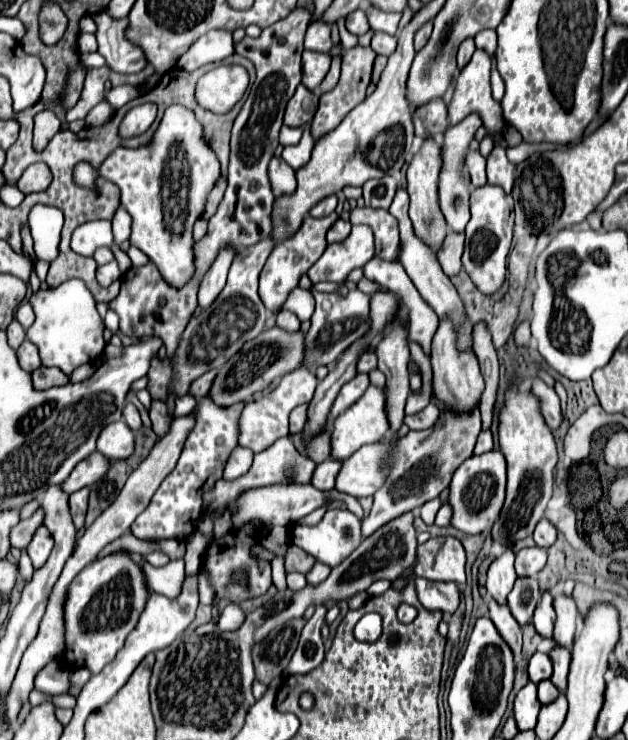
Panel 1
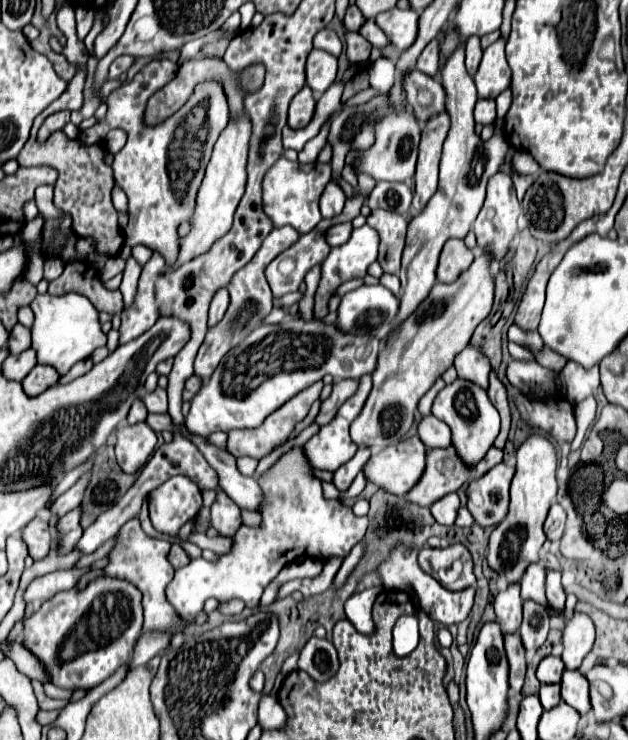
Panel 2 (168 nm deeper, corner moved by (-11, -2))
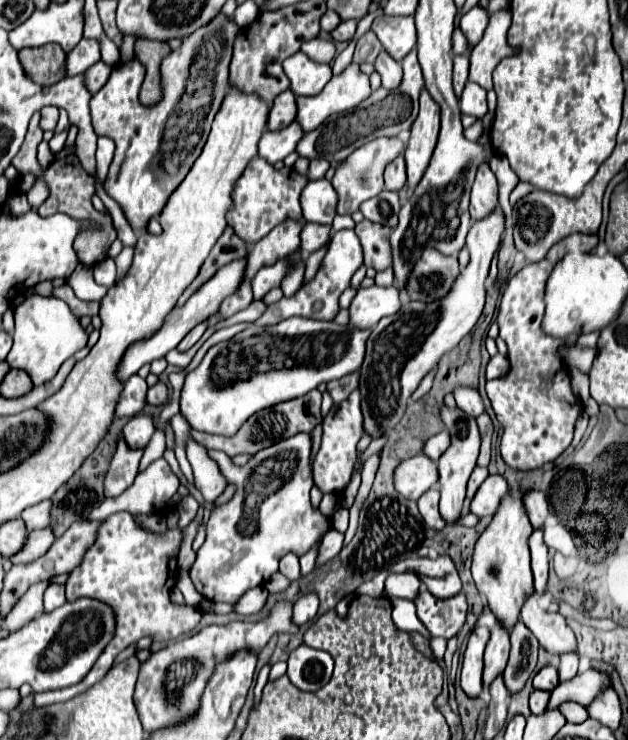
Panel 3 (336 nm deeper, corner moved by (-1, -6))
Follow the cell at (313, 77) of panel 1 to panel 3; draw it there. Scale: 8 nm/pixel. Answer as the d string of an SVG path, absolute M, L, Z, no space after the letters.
M301 51L285 59L283 69L291 79L291 91L295 95L317 95L333 77L329 65L315 63Z

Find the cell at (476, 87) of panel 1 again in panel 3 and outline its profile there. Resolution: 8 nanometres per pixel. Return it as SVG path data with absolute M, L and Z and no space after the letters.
M501 9L491 15L489 27L485 29L483 39L473 47L469 59L471 59L471 69L469 69L469 81L481 85L483 89L493 89L493 79L491 73L499 65L503 57L511 53L511 47L507 45L507 29L511 25L511 15L509 9Z

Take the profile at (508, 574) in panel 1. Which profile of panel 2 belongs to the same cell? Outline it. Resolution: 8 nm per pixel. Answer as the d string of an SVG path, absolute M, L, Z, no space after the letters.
M509 585L507 591L501 591L495 597L495 613L497 619L501 621L501 633L517 633L521 627L521 595L519 595L519 585Z

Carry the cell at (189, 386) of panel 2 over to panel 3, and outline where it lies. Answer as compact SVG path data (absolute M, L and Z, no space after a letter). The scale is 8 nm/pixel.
M159 381L155 387L149 387L147 391L149 405L167 405L167 399L169 399L169 387L163 381Z

